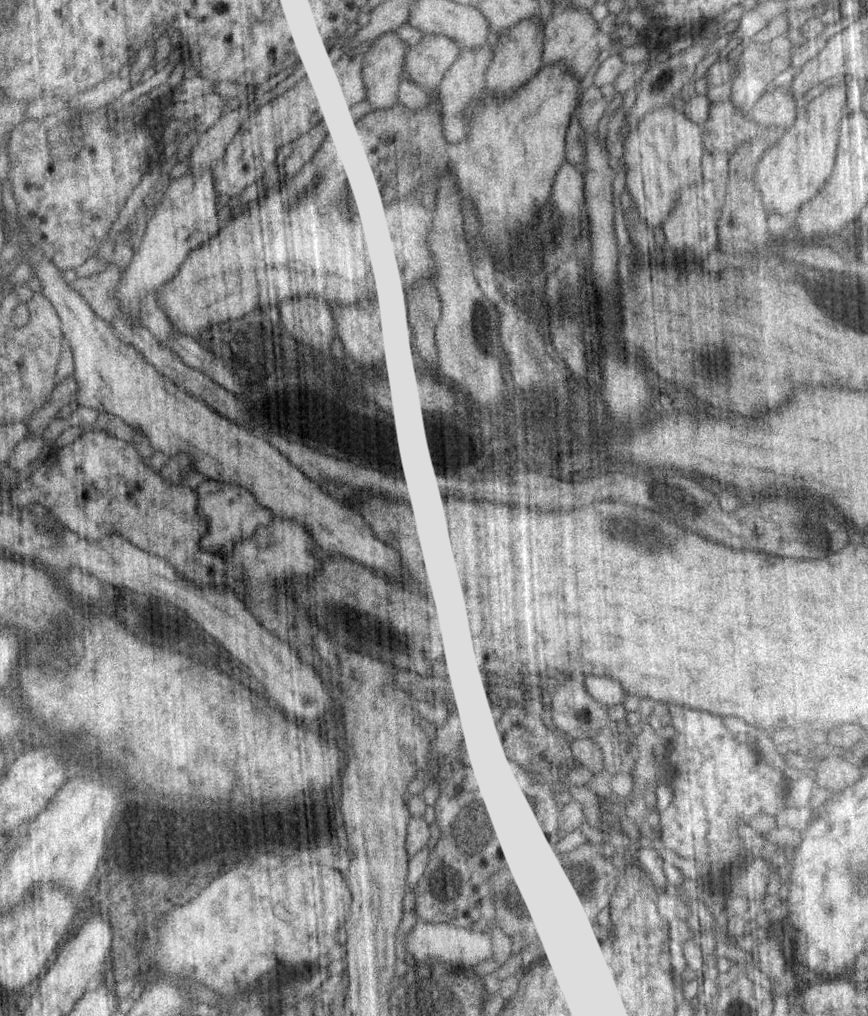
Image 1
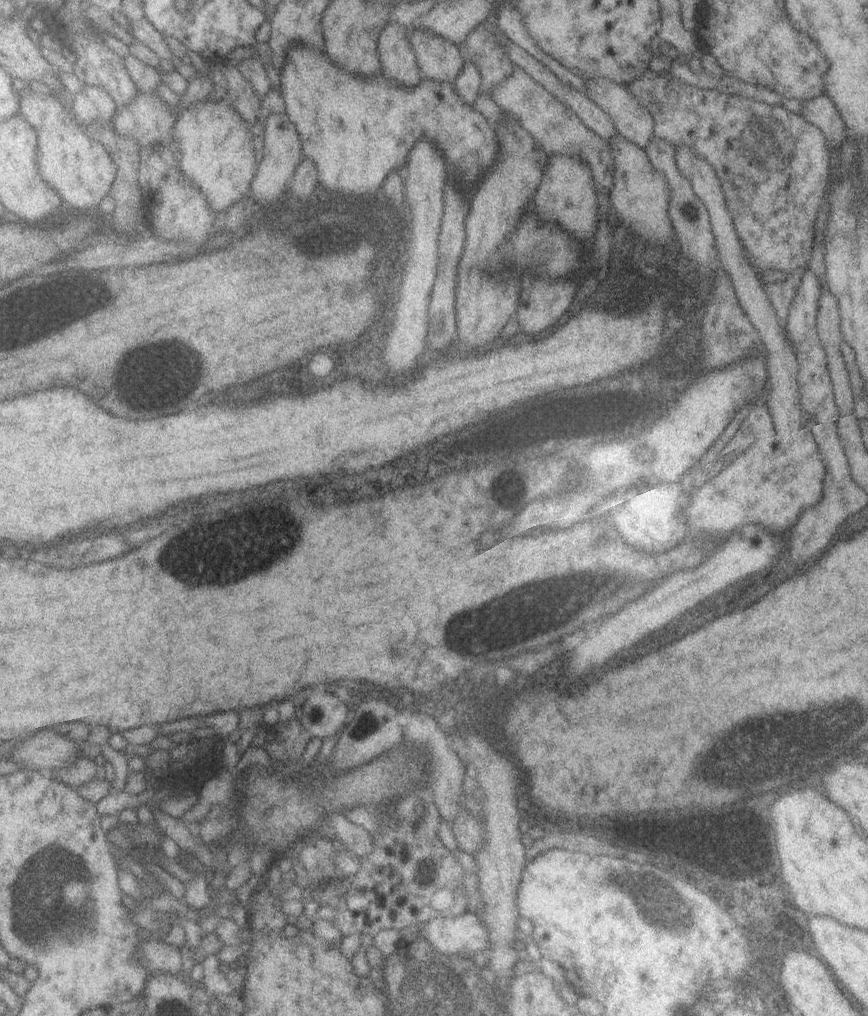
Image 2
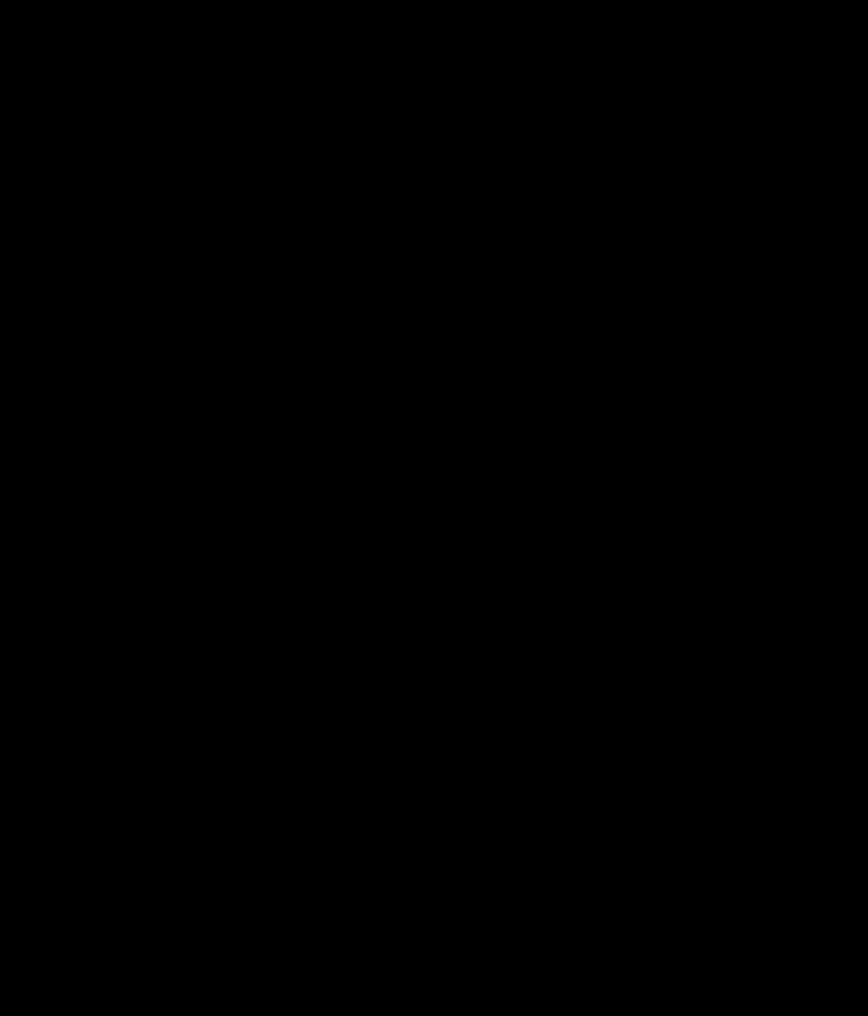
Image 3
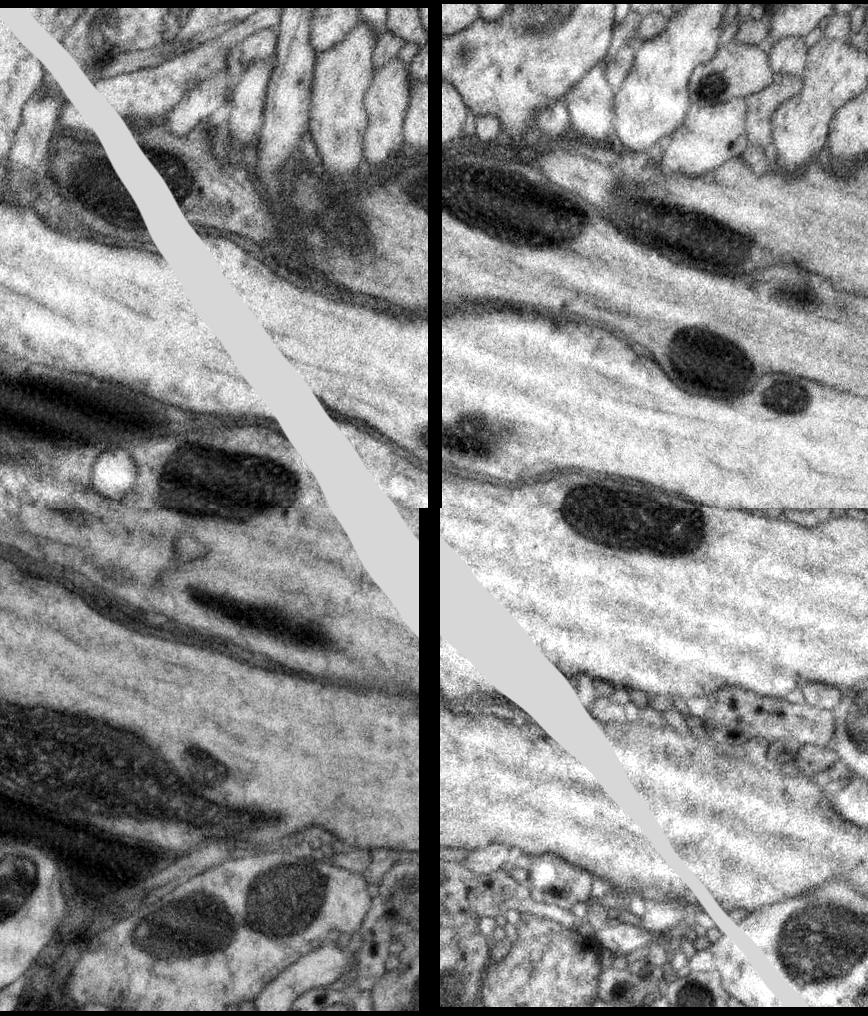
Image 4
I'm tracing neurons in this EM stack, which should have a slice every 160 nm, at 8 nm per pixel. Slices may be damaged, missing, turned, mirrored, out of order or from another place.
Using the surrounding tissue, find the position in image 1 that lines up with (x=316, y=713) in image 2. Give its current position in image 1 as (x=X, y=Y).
(x=585, y=715)

